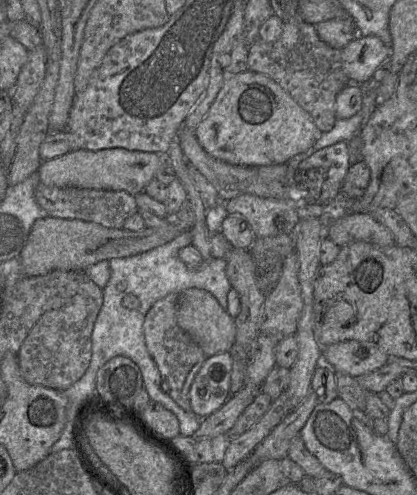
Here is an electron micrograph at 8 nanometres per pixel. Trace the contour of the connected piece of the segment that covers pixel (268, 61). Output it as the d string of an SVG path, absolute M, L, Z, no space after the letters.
M302 22L283 24L280 38L275 42L257 39L248 51L248 70L268 76L278 83L291 98L312 117L316 127L326 133L337 120L335 103L337 94L350 81L341 62L341 50L323 42L314 24Z

